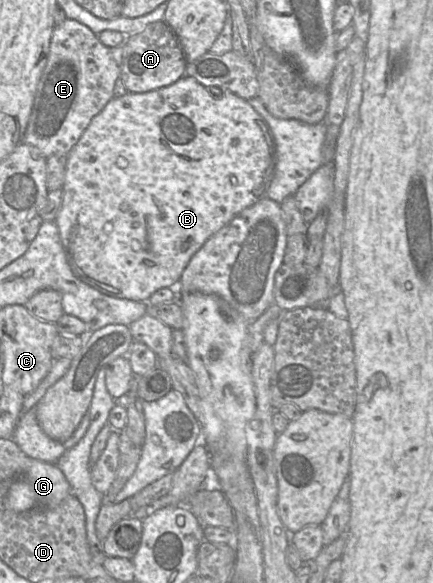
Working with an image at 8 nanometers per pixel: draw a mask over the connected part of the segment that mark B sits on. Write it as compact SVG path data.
M186 74L169 86L145 93L127 92L122 97L113 97L91 120L79 141L67 155L62 203L55 223L69 263L80 280L111 297L147 302L158 289L163 287L177 289L183 270L202 245L240 212L265 196L274 170L274 139L263 117L247 100L231 91L225 92L222 96L213 96L207 87Z

